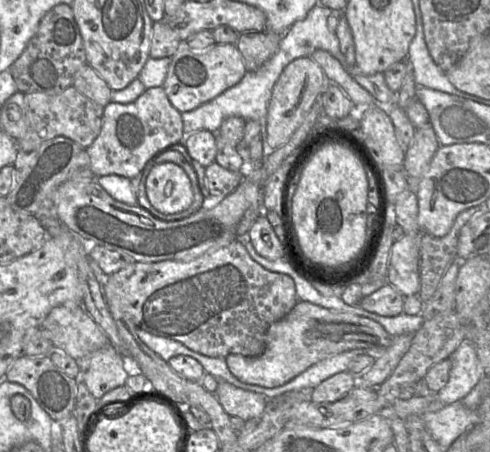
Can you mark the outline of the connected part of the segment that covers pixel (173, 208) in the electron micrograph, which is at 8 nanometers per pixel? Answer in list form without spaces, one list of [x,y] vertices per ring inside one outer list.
[[[171,160],[155,164],[145,181],[148,200],[160,213],[179,213],[188,209],[193,202],[190,178]]]

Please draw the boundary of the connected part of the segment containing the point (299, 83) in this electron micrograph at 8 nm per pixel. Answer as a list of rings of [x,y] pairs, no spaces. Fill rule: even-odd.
[[[300,57],[291,61],[273,86],[267,107],[266,132],[271,149],[283,146],[302,123],[306,113],[317,101],[328,80],[322,68],[312,57]]]

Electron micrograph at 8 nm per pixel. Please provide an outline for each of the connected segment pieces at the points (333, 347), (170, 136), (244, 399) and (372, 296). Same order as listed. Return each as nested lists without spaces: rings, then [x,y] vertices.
[[[298,300],[290,313],[269,326],[266,332],[266,348],[262,355],[246,357],[239,354],[230,354],[225,360],[230,372],[241,382],[274,388],[289,382],[319,361],[341,352],[363,348],[373,352],[376,358],[376,354],[381,354],[390,345],[391,341],[392,336],[372,319],[346,312],[329,310],[308,301]]]
[[[162,86],[153,87],[146,89],[132,103],[107,104],[101,131],[86,151],[95,176],[115,174],[133,179],[155,151],[184,138],[181,112],[171,104]]]
[[[219,380],[215,396],[228,415],[240,417],[245,422],[260,416],[267,403],[267,397],[265,395],[243,390],[224,380]]]
[[[386,282],[378,290],[362,297],[359,306],[385,317],[395,317],[403,312],[404,296]]]

